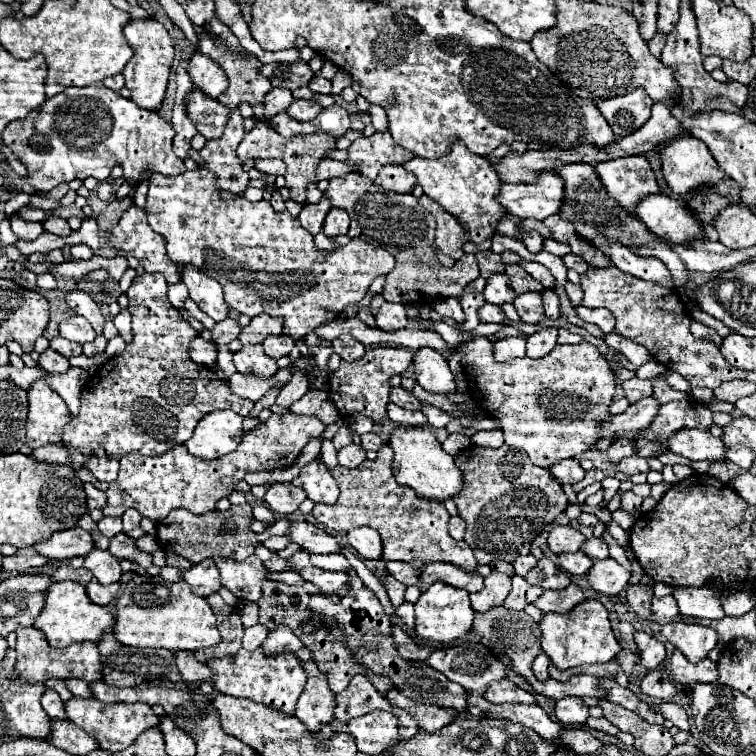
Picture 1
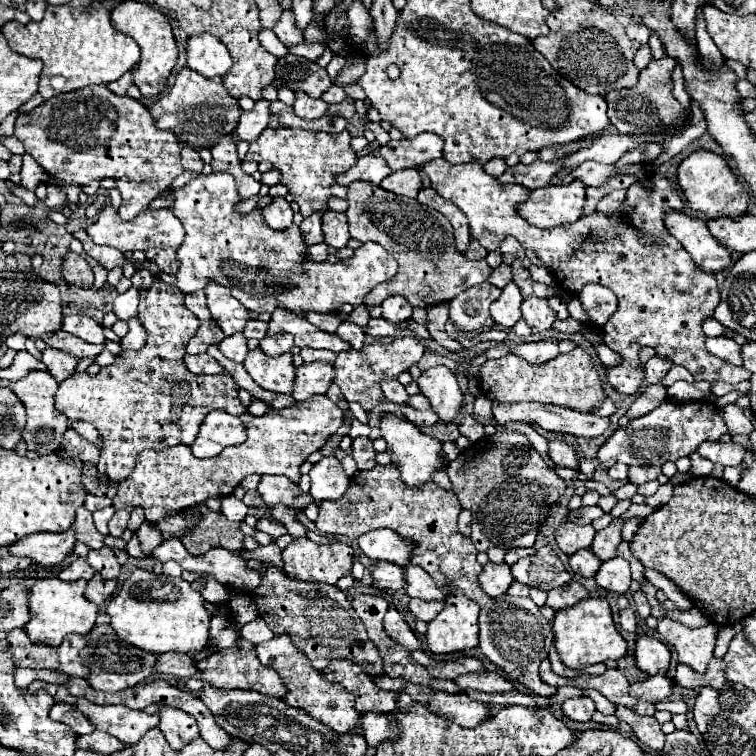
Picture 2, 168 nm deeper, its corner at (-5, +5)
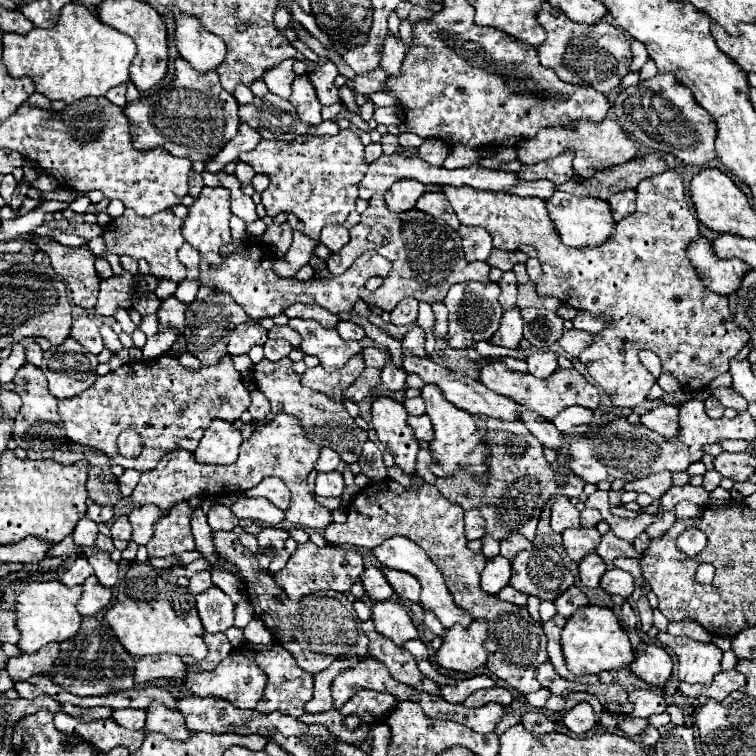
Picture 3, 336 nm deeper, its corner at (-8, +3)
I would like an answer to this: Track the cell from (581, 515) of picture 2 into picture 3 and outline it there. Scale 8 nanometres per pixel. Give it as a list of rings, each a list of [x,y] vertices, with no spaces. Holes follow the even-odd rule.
[[[584,509],[582,511],[582,527],[596,527],[598,521],[602,521],[600,511],[596,511],[596,509]]]

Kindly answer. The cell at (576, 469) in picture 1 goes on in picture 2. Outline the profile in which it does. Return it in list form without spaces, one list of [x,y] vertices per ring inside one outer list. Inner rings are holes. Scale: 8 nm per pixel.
[[[549,439],[549,451],[547,453],[549,453],[549,457],[551,457],[553,463],[577,469],[575,449],[567,441],[563,441],[563,439]]]

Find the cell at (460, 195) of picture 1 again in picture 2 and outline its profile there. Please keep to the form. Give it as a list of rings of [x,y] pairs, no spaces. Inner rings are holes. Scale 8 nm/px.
[[[441,157],[423,165],[423,171],[429,175],[431,187],[467,215],[471,237],[485,249],[495,251],[501,241],[511,235],[519,239],[525,249],[535,251],[539,261],[553,271],[559,287],[569,295],[579,295],[587,283],[605,285],[617,295],[619,309],[603,327],[603,343],[621,357],[619,365],[605,367],[607,381],[617,393],[635,395],[641,389],[643,363],[639,361],[639,349],[645,345],[653,347],[657,355],[669,357],[675,365],[683,365],[695,381],[725,381],[735,385],[751,379],[745,367],[729,365],[705,349],[701,325],[713,317],[719,305],[719,287],[713,275],[695,267],[689,253],[665,229],[663,219],[667,211],[685,213],[679,191],[665,175],[655,173],[649,189],[641,183],[629,187],[623,207],[613,215],[595,211],[573,225],[545,231],[517,215],[517,205],[529,197],[529,189],[521,185],[501,185],[495,177],[487,175],[477,161],[453,165]]]

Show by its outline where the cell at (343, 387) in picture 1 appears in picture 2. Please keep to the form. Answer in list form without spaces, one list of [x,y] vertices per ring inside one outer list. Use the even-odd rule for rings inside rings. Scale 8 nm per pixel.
[[[407,335],[407,337],[401,337],[401,339],[393,339],[393,341],[367,343],[359,351],[349,349],[349,351],[337,355],[335,383],[339,385],[343,397],[349,403],[357,401],[363,409],[371,409],[371,407],[383,403],[383,399],[385,399],[385,395],[381,391],[381,379],[397,377],[399,373],[407,371],[413,363],[417,363],[423,357],[423,351],[425,351],[425,347],[415,335]]]

